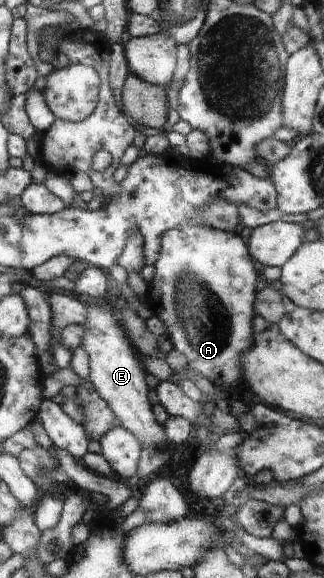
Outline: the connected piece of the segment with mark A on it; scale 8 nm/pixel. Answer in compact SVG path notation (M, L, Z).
M210 226L172 228L162 239L162 251L149 285L148 307L154 316L162 320L167 334L178 353L184 353L189 369L204 375L213 385L232 386L240 377L242 355L252 347L252 319L254 317L254 291L256 291L256 269L244 241L227 230Z

